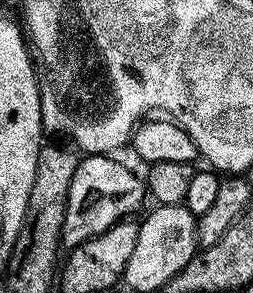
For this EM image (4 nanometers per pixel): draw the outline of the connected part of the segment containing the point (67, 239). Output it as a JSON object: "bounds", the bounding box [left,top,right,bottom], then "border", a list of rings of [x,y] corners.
{"bounds":[62,154,145,248],"border":[[[87,154],[80,157],[77,172],[73,172],[73,184],[69,184],[69,200],[65,208],[62,245],[70,248],[81,245],[94,234],[105,232],[122,218],[130,218],[143,206],[145,182],[127,166],[114,162],[107,154]]]}

